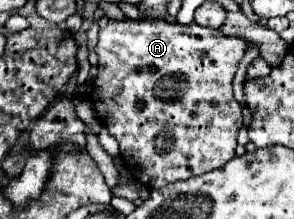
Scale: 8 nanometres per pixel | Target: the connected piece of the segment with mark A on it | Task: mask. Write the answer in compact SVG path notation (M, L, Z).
M144 18L144 20L110 20L106 28L100 30L100 40L96 46L96 54L100 58L98 62L98 76L94 78L92 84L92 102L94 102L94 110L100 118L102 124L106 124L108 132L118 140L120 144L120 156L126 162L126 166L130 168L132 176L144 184L146 188L162 188L170 182L176 180L184 180L184 178L192 178L192 176L200 176L206 174L210 170L216 170L220 166L224 166L230 158L234 158L234 150L236 150L236 134L242 126L242 110L240 104L236 102L234 94L232 94L232 80L236 74L236 68L240 64L240 60L244 58L246 52L246 44L242 42L242 38L236 36L226 36L220 30L214 28L204 28L196 22L182 26L178 22L170 22L166 18Z

